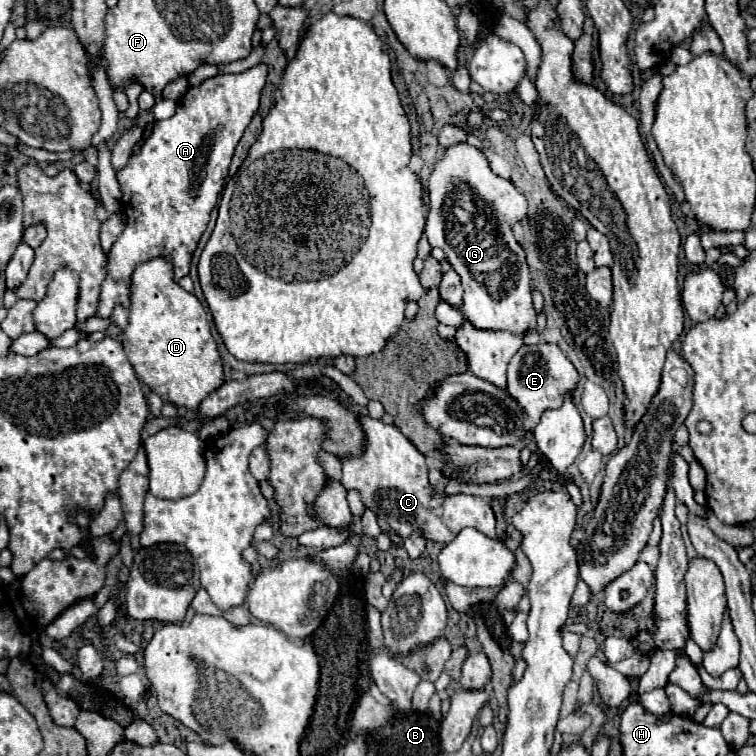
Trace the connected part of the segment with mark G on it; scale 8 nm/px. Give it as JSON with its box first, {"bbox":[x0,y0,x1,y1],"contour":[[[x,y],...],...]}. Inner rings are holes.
{"bbox":[425,142,535,334],"contour":[[[457,142],[443,148],[441,160],[435,164],[429,182],[429,214],[425,234],[431,246],[439,246],[451,268],[459,274],[461,284],[465,288],[463,296],[463,318],[473,322],[477,328],[491,330],[509,330],[513,334],[525,334],[535,328],[535,308],[531,302],[531,276],[525,260],[525,252],[513,236],[513,226],[527,216],[527,200],[513,186],[511,180],[497,176],[491,170],[485,148],[475,148],[467,142]],[[477,194],[481,194],[481,202],[489,208],[489,212],[477,212]]]}

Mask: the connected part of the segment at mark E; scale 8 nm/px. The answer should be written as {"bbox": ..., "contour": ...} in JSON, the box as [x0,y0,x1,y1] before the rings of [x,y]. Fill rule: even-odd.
{"bbox":[507,344,579,424],"contour":[[[523,344],[517,354],[511,358],[507,368],[507,392],[517,398],[523,406],[525,414],[537,424],[541,412],[547,408],[561,406],[565,394],[571,394],[579,382],[579,374],[575,366],[567,360],[567,356],[555,344]]]}

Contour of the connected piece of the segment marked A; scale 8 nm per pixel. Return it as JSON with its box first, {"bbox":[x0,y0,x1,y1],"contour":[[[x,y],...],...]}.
{"bbox":[97,62,267,318],"contour":[[[261,62],[241,74],[219,72],[217,76],[207,78],[203,84],[189,88],[185,96],[179,100],[175,114],[169,120],[155,122],[149,138],[141,146],[141,152],[137,156],[131,156],[127,166],[117,172],[117,180],[121,184],[121,194],[123,194],[121,212],[127,216],[127,224],[121,236],[115,240],[113,248],[109,250],[109,274],[101,286],[97,316],[103,318],[111,316],[115,304],[123,304],[127,308],[131,306],[131,276],[139,264],[163,256],[173,264],[177,282],[189,274],[193,250],[197,248],[197,242],[209,222],[209,214],[217,204],[219,192],[225,186],[225,178],[235,146],[259,108],[259,98],[265,86],[265,78],[267,78],[267,66]]]}

